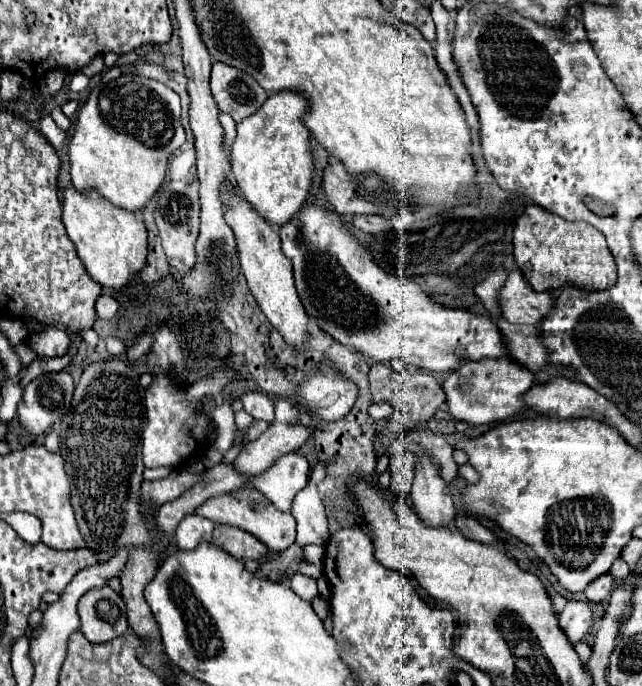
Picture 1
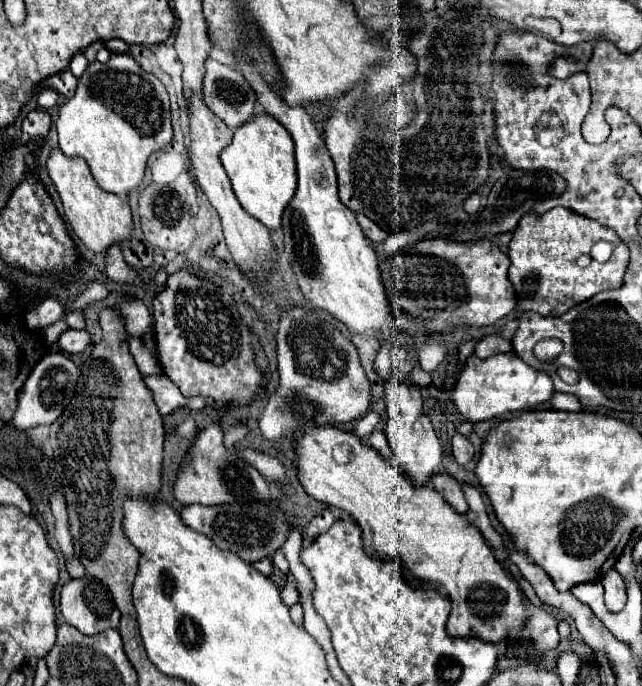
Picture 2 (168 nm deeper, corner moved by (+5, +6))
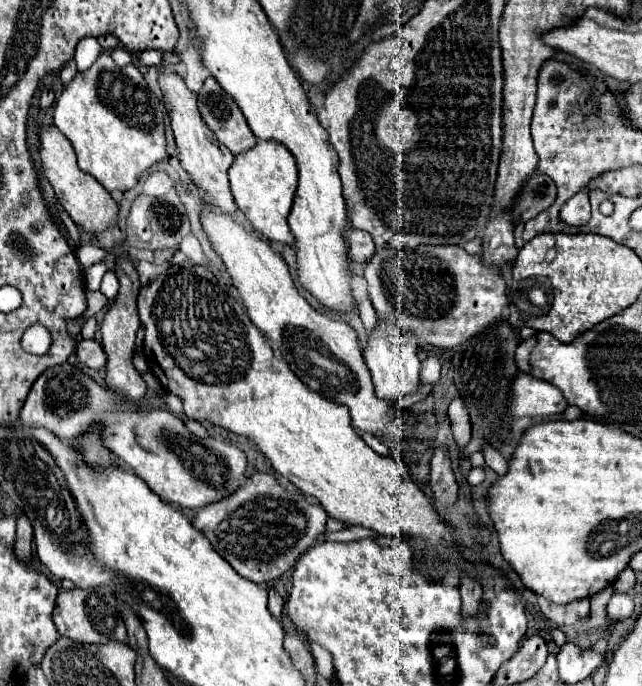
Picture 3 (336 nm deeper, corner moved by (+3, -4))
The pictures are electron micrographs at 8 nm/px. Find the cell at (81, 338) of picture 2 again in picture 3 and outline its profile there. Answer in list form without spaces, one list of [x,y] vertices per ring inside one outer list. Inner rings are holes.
[[[78,340],[76,344],[76,358],[94,370],[102,370],[102,366],[106,364],[106,354],[102,350],[102,346],[96,340]]]

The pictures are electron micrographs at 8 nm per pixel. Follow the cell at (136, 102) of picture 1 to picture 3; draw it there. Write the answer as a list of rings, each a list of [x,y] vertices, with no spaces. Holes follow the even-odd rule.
[[[102,52],[86,72],[76,74],[76,78],[62,90],[62,96],[54,106],[54,126],[70,140],[78,156],[78,166],[94,176],[108,192],[132,190],[150,166],[166,158],[164,104],[160,104],[150,92],[144,76],[134,64],[118,68],[110,58],[110,52]]]

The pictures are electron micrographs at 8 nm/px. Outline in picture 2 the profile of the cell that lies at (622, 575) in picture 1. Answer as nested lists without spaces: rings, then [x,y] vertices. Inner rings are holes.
[[[612,568],[601,579],[604,587],[605,605],[608,612],[618,612],[624,608],[626,602],[626,588],[620,574]]]

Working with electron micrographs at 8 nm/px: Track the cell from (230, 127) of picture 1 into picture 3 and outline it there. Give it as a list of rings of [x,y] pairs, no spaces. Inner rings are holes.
[[[162,72],[158,82],[160,82],[162,94],[164,94],[164,106],[172,120],[172,130],[174,130],[176,146],[180,152],[182,168],[188,172],[192,182],[208,196],[208,202],[214,208],[222,210],[224,214],[234,216],[238,212],[238,208],[232,200],[232,192],[228,188],[228,174],[226,174],[230,164],[234,162],[234,156],[230,154],[230,150],[226,150],[226,146],[222,146],[214,138],[214,132],[206,126],[206,122],[202,122],[202,116],[198,114],[198,106],[196,106],[196,94],[188,90],[188,86],[184,84],[184,80],[178,74]]]

